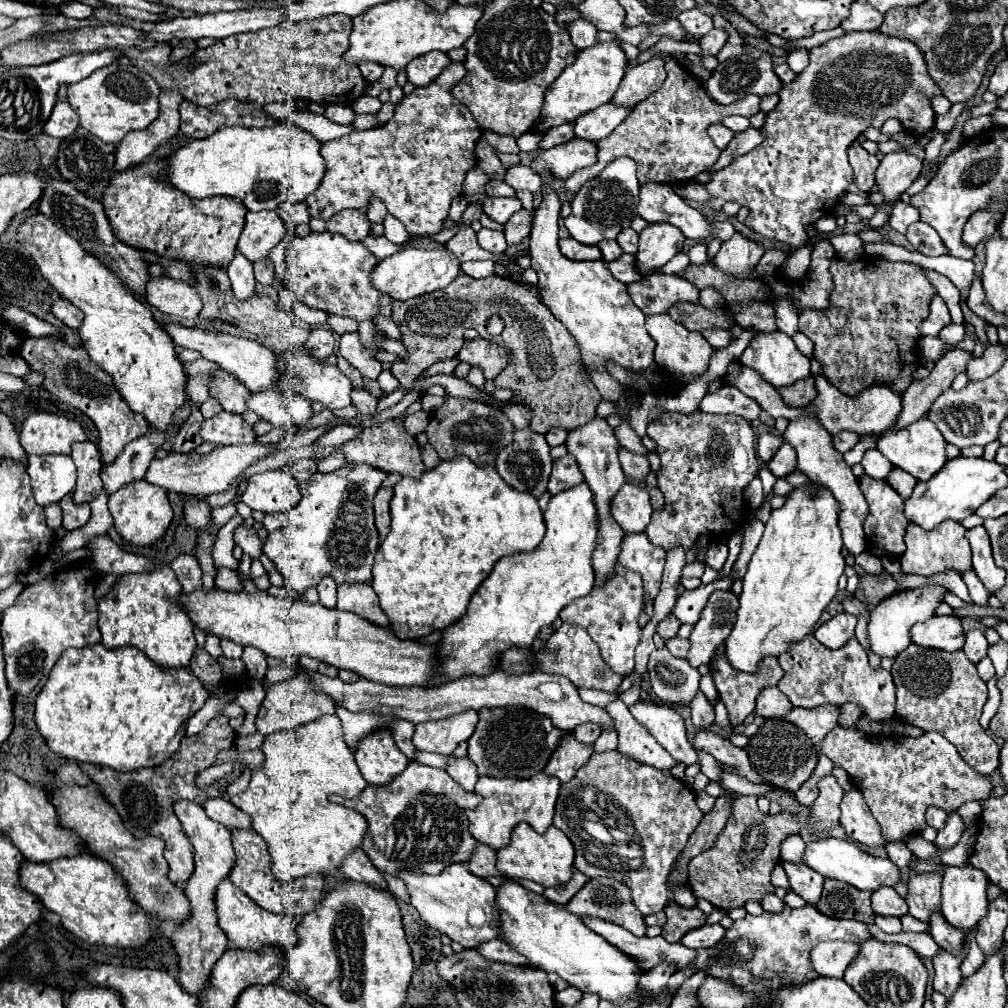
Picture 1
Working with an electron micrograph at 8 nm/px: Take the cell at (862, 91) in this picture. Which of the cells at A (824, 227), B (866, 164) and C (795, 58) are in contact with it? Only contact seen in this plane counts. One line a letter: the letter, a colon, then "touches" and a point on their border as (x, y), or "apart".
A: touches (823, 216)
B: touches (849, 162)
C: touches (807, 64)

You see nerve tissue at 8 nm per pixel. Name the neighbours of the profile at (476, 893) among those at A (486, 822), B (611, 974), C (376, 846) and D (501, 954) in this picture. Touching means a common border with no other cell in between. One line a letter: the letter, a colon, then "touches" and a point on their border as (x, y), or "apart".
A: apart
B: touches (499, 913)
C: touches (430, 873)
D: touches (487, 941)

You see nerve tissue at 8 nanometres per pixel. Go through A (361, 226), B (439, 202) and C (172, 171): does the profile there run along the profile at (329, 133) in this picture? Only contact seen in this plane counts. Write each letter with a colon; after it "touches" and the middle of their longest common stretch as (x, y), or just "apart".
A: apart
B: touches (338, 137)
C: touches (309, 133)

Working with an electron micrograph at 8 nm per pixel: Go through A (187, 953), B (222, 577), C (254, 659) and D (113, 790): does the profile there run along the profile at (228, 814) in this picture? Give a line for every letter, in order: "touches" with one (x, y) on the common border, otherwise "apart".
A: touches (214, 821)
B: apart
C: apart
D: touches (212, 798)

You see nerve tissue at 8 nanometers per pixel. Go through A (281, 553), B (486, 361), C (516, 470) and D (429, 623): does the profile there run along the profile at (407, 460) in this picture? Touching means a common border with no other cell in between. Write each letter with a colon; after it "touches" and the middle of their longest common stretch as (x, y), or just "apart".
A: touches (367, 466)
B: apart
C: apart
D: touches (414, 478)

